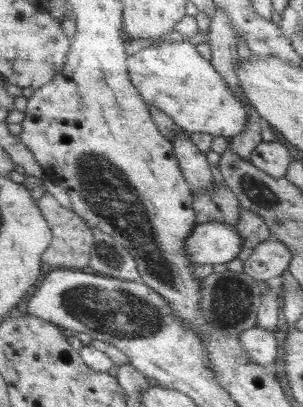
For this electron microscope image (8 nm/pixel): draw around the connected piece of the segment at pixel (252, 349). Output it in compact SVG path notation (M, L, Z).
M253 326L237 335L248 356L266 370L273 370L277 359L278 337L267 328Z

